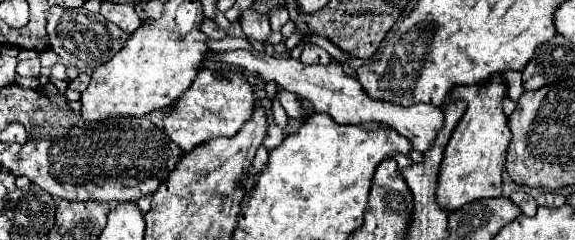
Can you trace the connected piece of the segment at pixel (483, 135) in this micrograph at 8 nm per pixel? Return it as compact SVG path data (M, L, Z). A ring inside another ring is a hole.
M500 74L492 76L486 86L456 86L450 94L452 100L464 100L468 104L466 114L460 118L452 138L444 150L444 158L438 174L436 200L446 212L454 212L460 206L480 200L502 196L502 172L506 164L506 152L510 142L508 118L502 112L502 100L506 96Z

